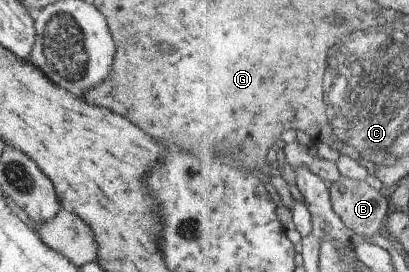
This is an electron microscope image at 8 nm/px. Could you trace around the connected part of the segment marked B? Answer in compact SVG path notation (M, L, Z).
M341 177L328 189L332 209L342 218L346 229L358 236L369 238L378 235L393 210L388 199L365 180Z

